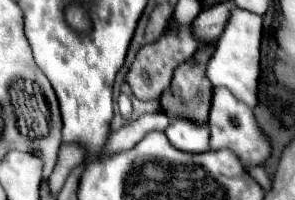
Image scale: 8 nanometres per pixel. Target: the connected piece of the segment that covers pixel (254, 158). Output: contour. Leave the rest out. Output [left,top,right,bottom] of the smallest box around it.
[207,87,271,165]

